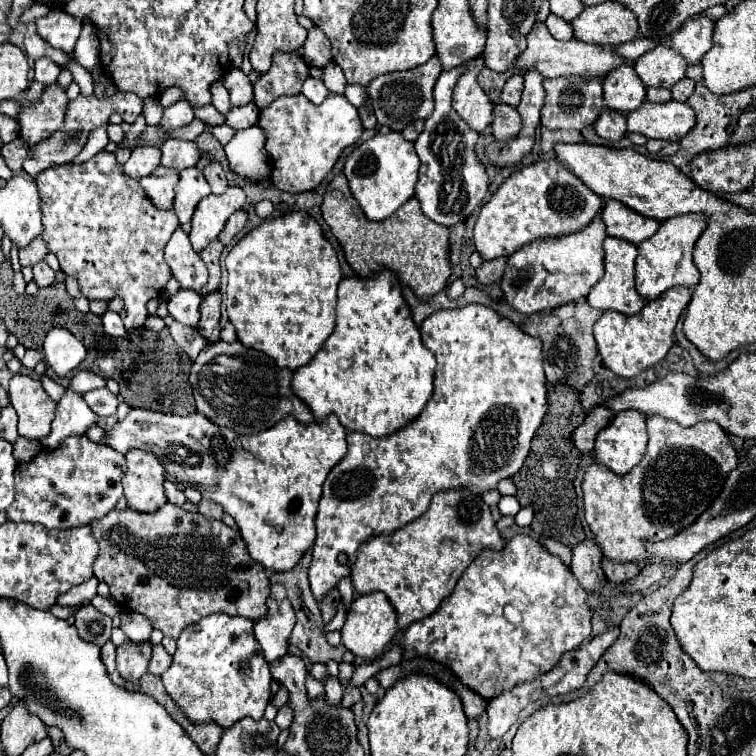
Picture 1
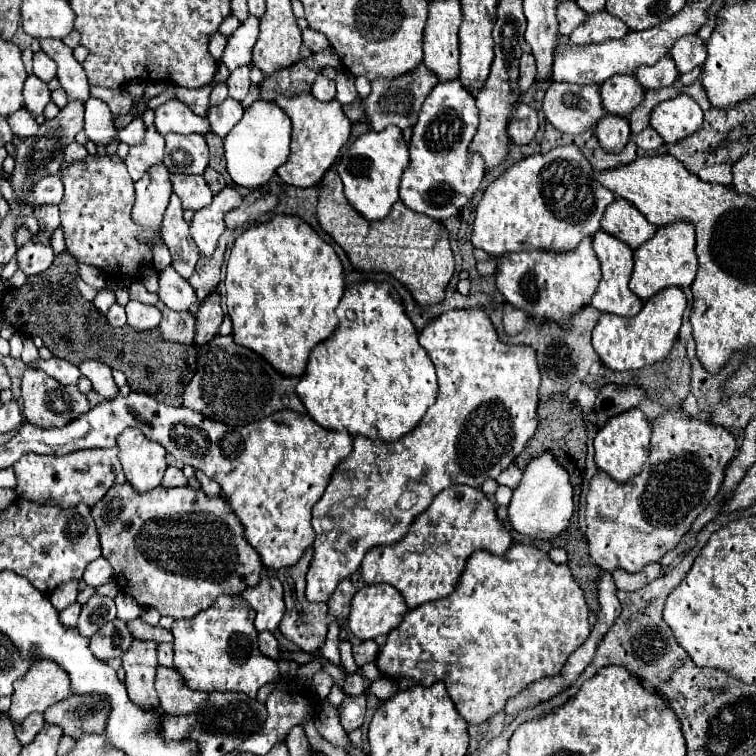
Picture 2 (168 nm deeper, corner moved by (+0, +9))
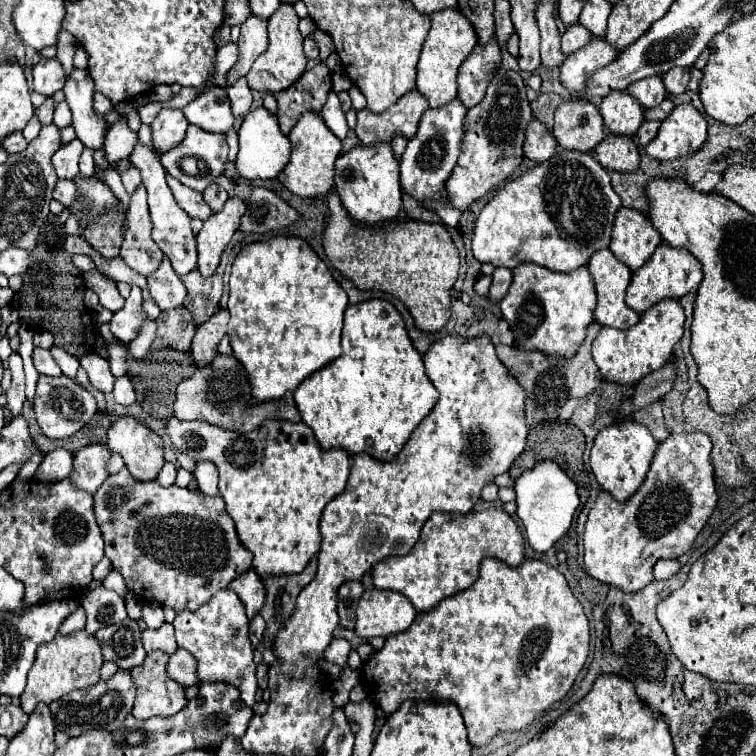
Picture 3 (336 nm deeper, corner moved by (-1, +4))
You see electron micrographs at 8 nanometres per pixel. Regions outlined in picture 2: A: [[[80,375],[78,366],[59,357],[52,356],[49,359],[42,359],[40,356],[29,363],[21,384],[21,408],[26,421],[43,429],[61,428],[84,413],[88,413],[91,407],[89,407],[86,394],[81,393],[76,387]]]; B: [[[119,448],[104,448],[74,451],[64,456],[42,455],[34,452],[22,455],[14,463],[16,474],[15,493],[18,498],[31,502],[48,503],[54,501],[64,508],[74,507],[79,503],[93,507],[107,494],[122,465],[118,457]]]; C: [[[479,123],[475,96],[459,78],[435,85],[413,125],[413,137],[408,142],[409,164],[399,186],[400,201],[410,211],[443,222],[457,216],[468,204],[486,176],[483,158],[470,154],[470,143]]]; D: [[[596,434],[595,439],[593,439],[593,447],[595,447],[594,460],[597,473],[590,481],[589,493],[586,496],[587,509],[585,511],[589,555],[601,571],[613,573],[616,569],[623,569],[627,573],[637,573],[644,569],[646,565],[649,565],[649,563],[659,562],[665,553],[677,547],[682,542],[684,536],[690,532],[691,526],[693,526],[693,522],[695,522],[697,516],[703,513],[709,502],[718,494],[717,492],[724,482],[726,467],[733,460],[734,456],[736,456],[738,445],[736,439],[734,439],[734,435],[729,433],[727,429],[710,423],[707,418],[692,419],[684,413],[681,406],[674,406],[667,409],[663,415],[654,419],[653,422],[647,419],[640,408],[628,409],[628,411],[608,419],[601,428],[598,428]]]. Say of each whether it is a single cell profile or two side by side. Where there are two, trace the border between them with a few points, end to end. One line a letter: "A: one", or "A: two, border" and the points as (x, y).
A: two, border (28, 366), (39, 368), (63, 384), (75, 386)
B: one
C: one
D: two, border (652, 422), (649, 453), (636, 475), (625, 482), (617, 482), (603, 470), (597, 470)

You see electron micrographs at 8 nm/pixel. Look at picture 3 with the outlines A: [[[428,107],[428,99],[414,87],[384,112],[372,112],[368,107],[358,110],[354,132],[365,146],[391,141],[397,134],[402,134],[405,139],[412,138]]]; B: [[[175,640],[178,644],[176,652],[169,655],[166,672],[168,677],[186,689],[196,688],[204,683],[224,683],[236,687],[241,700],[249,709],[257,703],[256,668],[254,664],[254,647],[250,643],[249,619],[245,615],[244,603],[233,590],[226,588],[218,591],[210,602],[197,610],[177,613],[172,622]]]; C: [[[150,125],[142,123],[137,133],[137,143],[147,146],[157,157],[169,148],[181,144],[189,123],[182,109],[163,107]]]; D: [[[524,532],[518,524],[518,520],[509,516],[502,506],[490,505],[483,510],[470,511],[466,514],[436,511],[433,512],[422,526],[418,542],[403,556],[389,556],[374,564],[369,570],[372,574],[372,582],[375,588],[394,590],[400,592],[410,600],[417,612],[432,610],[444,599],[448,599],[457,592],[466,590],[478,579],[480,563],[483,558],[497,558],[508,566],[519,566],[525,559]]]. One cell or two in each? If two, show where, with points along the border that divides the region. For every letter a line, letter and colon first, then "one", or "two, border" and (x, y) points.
A: one
B: two, border (178, 647), (182, 647), (194, 658), (196, 663), (195, 674), (199, 683)
C: two, border (150, 125), (153, 147), (161, 153)
D: one

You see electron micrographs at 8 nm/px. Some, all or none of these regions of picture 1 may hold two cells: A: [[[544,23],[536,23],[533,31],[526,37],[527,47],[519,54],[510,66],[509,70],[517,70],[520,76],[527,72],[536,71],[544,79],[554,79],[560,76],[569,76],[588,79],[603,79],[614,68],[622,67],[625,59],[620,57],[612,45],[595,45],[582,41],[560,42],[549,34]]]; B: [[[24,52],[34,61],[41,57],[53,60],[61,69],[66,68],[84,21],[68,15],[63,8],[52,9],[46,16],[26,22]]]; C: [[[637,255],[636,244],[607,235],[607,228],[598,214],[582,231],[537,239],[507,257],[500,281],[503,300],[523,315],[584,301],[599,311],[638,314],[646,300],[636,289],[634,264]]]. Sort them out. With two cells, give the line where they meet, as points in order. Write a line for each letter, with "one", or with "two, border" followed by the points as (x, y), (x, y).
A: one
B: two, border (36, 20), (35, 30), (51, 46), (62, 49), (70, 56)
C: two, border (608, 236), (602, 242), (604, 252), (603, 273), (590, 288), (586, 295), (586, 300)

